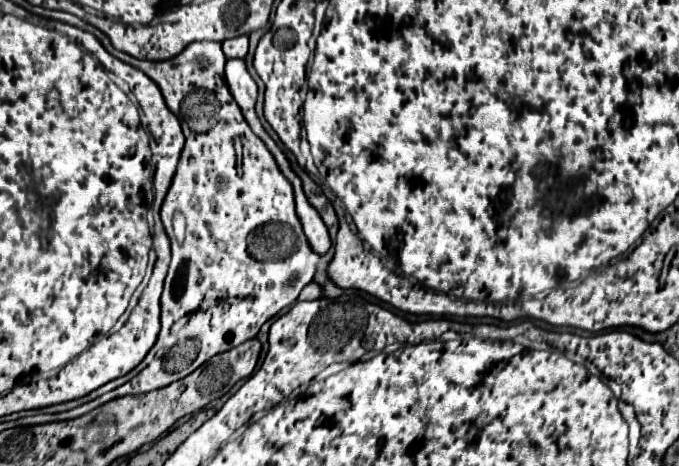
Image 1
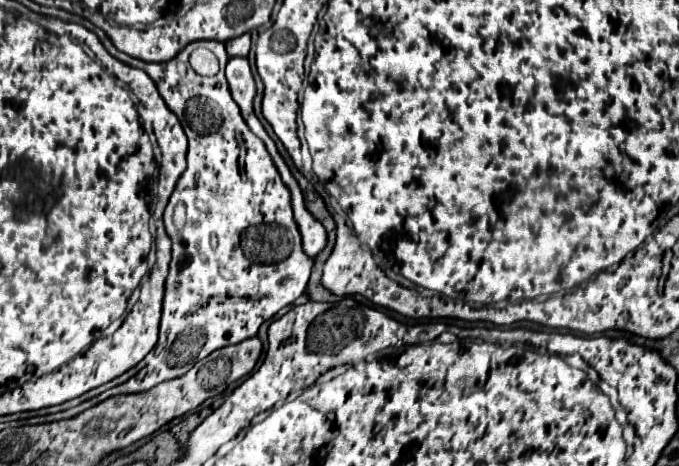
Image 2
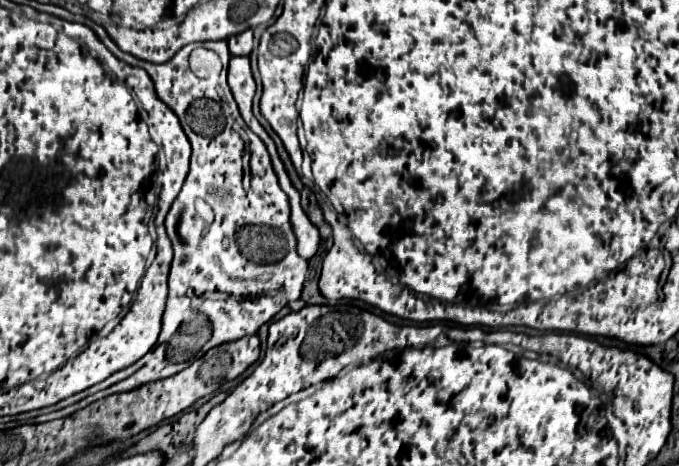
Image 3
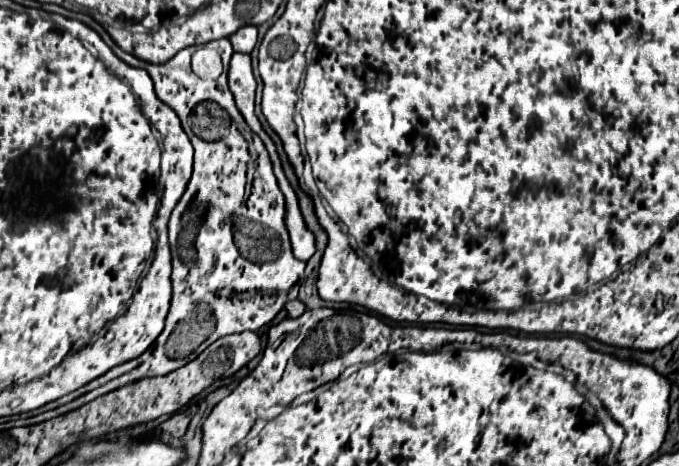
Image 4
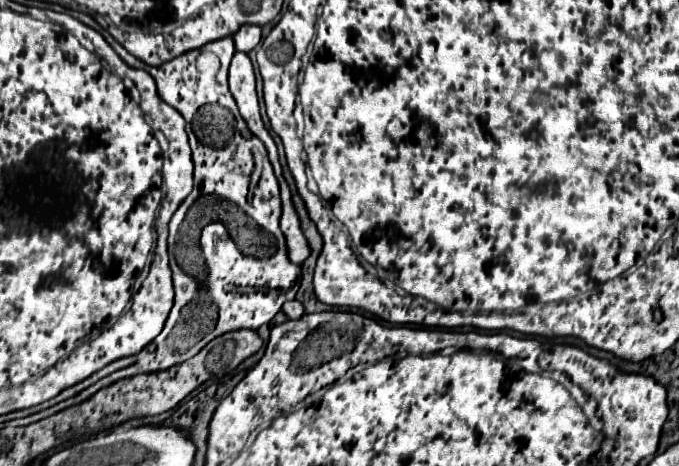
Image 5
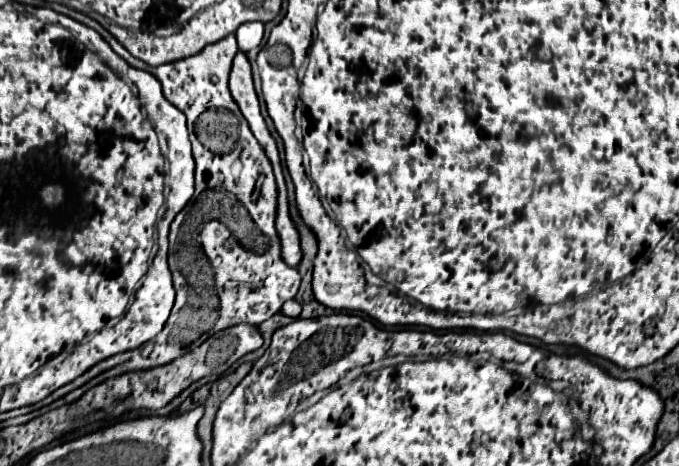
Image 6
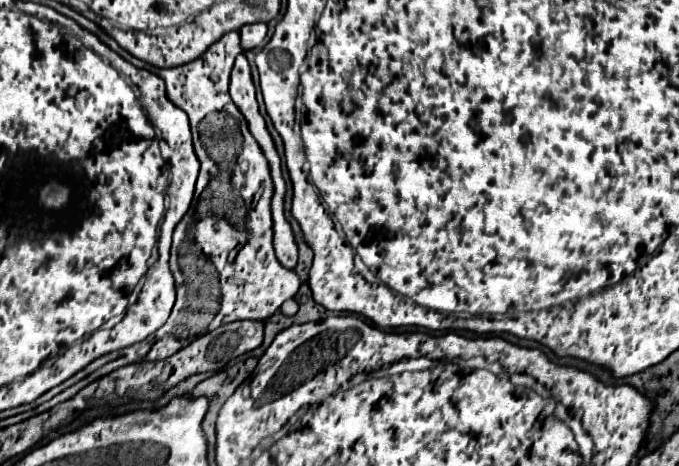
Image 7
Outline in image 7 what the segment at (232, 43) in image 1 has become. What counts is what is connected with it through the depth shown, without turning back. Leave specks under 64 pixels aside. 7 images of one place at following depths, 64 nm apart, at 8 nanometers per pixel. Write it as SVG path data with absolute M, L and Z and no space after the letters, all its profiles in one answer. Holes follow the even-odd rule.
M248 24L240 30L240 36L242 36L242 48L244 50L250 50L250 48L256 48L262 44L262 40L266 38L266 32L268 32L268 26L266 24Z

